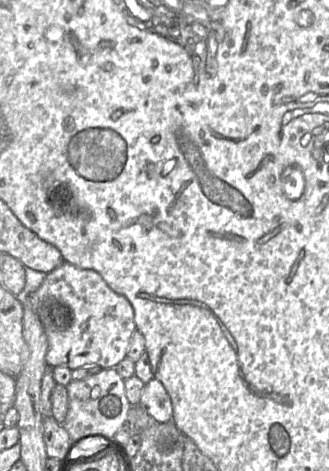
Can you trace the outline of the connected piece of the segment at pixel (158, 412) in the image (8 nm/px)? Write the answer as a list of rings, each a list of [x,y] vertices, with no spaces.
[[[156,378],[144,385],[139,406],[159,423],[173,420],[170,396],[164,385]]]

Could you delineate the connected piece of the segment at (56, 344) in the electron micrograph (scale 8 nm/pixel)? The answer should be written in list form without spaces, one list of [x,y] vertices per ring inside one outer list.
[[[64,261],[61,266],[46,274],[40,287],[29,295],[29,300],[47,335],[45,359],[50,368],[64,365],[74,370],[93,364],[102,369],[114,368],[127,357],[130,338],[136,331],[133,307],[126,297],[115,293],[95,270],[78,268]]]

